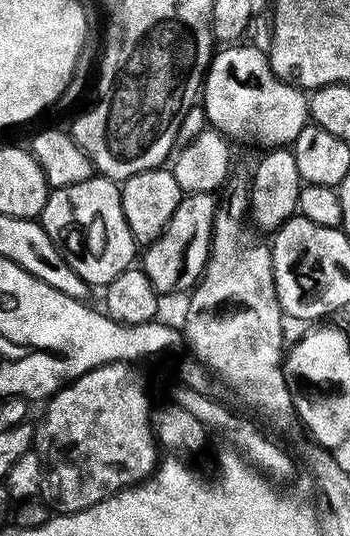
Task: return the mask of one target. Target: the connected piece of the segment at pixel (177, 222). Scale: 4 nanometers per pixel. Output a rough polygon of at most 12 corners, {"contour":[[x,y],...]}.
{"contour":[[214,193],[187,194],[142,251],[160,296],[190,291],[211,254]]}

